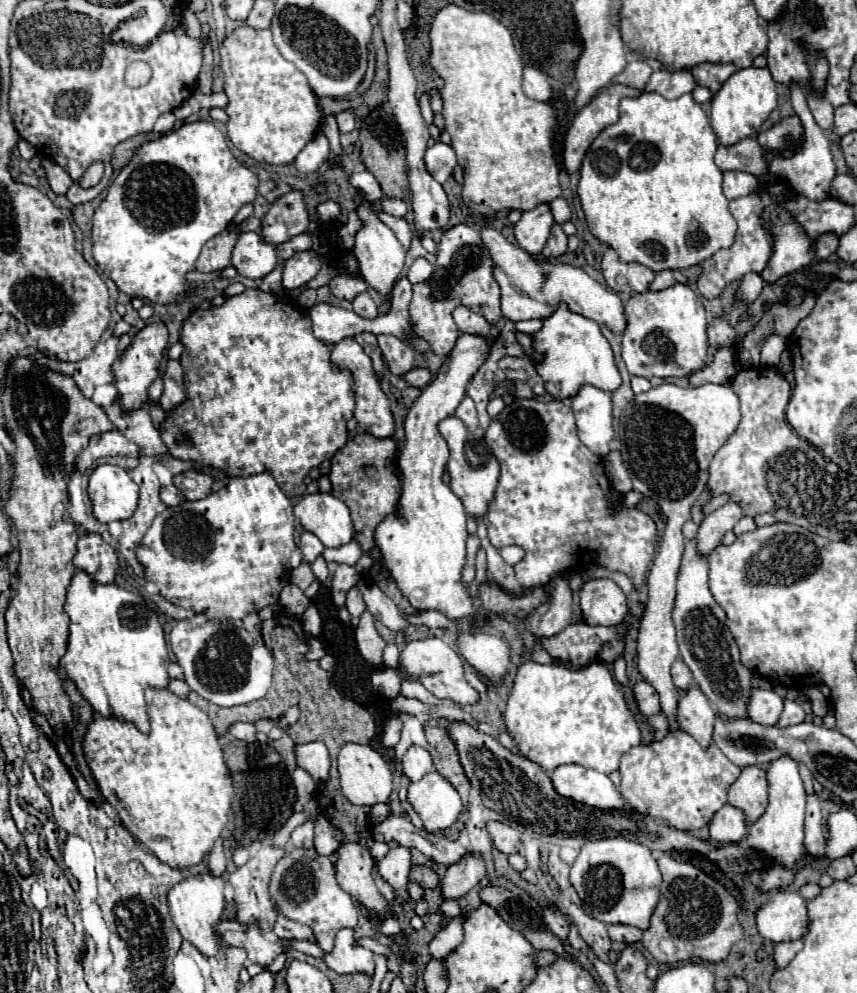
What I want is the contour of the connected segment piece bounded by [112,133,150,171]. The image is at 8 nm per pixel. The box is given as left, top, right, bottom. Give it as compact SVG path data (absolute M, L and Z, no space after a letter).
M142 133L142 135L130 137L130 139L122 141L122 143L118 143L116 149L114 149L114 153L112 153L112 167L114 167L114 171L120 171L120 169L132 159L134 151L136 151L140 145L144 145L146 141L150 141L150 135L148 135L148 133Z

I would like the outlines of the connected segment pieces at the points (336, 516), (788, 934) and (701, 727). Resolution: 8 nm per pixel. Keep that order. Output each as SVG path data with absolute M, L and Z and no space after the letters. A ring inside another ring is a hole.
M306 493L294 507L304 529L310 529L324 547L342 547L354 537L346 503L332 493Z
M780 889L756 913L758 931L764 939L774 943L802 939L808 931L806 901L788 889Z
M690 687L688 693L684 697L680 697L678 725L682 731L692 735L704 749L712 743L714 717L716 717L716 713L700 689Z

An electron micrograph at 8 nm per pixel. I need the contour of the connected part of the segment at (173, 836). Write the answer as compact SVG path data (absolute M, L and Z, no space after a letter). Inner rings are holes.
M146 689L146 699L150 707L148 735L138 731L132 723L98 717L88 727L84 755L88 765L92 765L92 775L104 799L116 809L122 825L132 833L132 837L144 843L162 863L174 869L184 869L202 863L204 855L214 847L228 823L234 787L222 757L218 735L208 715L168 689Z

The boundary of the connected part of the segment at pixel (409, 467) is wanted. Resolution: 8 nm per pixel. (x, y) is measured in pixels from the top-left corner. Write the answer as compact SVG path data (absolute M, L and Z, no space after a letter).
M462 333L456 341L456 347L452 349L452 355L448 357L448 363L444 363L440 367L434 381L430 381L430 385L426 385L426 389L422 389L422 395L410 407L406 423L404 423L406 445L404 445L404 449L398 457L398 467L404 475L402 477L400 509L398 509L398 513L386 517L376 529L376 545L380 547L384 565L388 567L388 571L390 571L392 579L396 581L398 589L402 591L402 595L416 609L420 609L420 611L436 609L436 611L442 611L444 615L448 615L450 619L458 619L458 617L464 617L468 613L474 613L474 611L478 611L480 605L478 605L478 597L470 597L468 587L464 587L462 581L460 581L460 571L462 571L464 553L466 553L466 539L468 539L466 511L464 511L460 497L456 497L452 493L452 489L446 483L442 483L442 473L444 473L446 461L448 461L448 445L438 431L438 423L442 419L454 415L456 407L460 405L460 401L466 395L468 381L478 371L478 367L486 361L488 349L490 349L490 341L476 337L476 335Z

